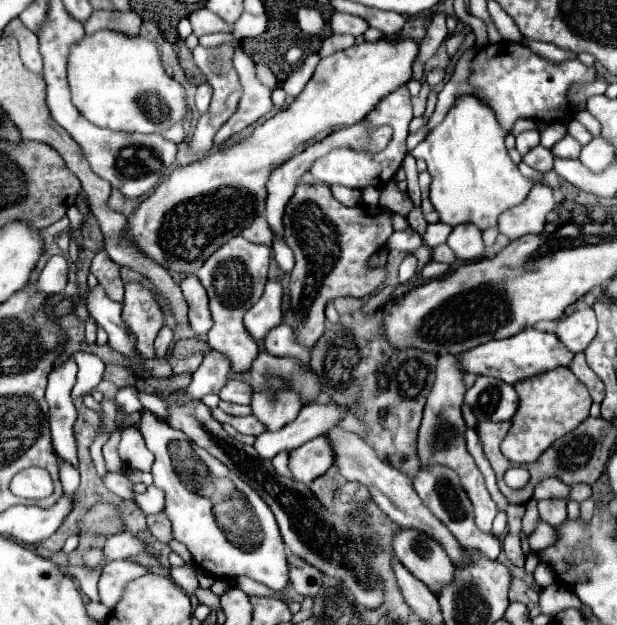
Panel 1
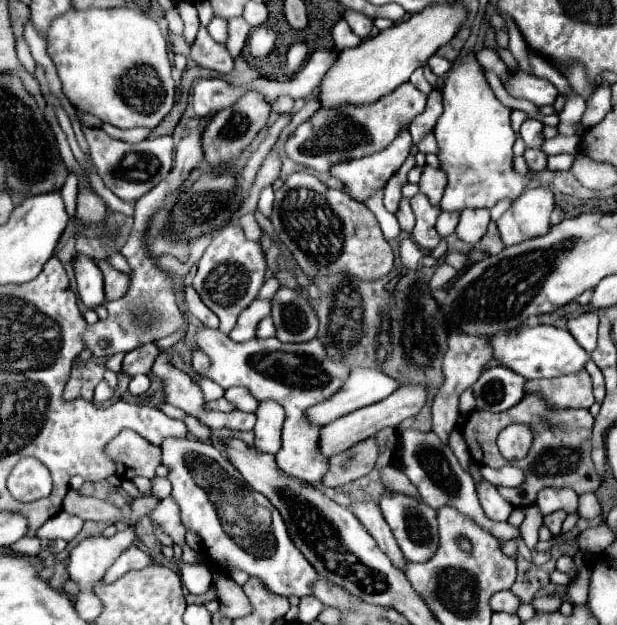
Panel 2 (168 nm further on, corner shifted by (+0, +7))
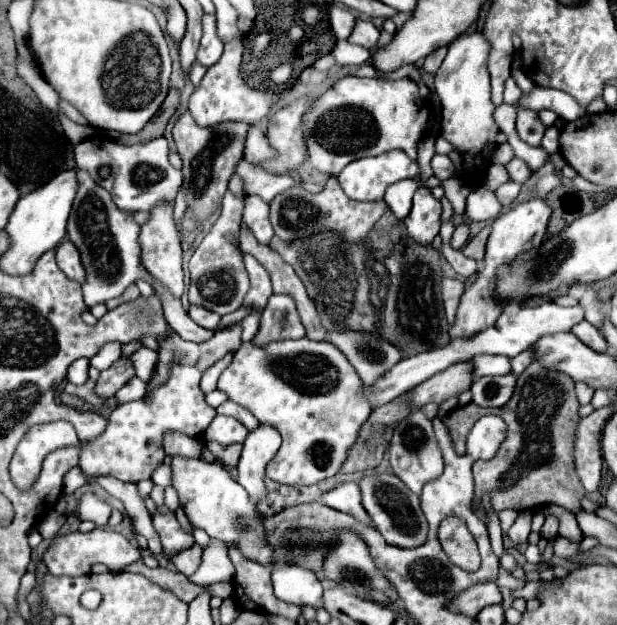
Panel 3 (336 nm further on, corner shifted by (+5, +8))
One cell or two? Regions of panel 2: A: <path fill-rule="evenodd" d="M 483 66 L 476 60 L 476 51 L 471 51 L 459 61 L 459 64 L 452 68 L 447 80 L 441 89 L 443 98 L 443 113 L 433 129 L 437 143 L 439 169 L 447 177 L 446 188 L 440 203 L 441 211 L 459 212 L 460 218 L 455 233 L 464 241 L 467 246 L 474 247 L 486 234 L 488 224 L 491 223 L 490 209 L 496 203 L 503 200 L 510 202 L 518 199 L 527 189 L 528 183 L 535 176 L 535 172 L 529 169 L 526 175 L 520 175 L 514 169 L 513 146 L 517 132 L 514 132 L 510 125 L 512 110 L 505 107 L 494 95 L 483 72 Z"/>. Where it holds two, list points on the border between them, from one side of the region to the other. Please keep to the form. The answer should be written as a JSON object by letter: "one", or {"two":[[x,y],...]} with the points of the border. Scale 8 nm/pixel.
{"A":{"two":[[488,210],[486,208],[464,208],[459,212]]}}

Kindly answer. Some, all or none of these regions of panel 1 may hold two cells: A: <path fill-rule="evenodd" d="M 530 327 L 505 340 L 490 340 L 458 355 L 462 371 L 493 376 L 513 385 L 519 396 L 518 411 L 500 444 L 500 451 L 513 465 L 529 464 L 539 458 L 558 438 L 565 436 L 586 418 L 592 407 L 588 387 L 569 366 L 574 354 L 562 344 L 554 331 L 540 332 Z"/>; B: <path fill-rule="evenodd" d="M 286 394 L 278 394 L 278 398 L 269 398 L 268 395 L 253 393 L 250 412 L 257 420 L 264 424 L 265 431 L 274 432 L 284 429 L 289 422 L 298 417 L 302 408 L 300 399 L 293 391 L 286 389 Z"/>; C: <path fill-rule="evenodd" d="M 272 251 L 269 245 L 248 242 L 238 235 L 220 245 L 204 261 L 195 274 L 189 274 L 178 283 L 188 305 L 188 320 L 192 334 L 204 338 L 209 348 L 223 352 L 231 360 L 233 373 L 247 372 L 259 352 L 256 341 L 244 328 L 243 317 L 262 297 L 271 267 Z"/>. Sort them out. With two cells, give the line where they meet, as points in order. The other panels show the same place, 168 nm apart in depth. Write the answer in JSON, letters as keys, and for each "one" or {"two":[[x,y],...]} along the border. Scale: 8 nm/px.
{"A":{"two":[[568,368],[552,368],[543,374],[533,375],[513,385]]},"B":"one","C":{"two":[[195,274],[206,292],[208,309],[212,319],[211,327],[205,337]]}}

